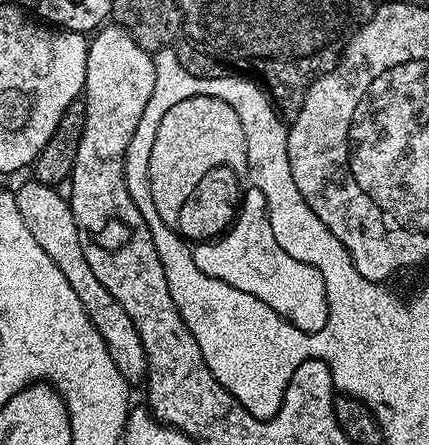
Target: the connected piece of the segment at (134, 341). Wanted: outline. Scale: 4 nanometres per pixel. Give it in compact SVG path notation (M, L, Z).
M28 181L21 188L16 188L17 204L19 213L23 213L23 221L27 221L27 229L39 241L47 257L59 265L59 273L67 277L71 289L75 289L79 301L83 301L83 309L87 309L87 317L99 329L105 348L111 353L111 361L115 361L115 369L123 373L123 377L129 384L137 385L146 382L149 366L147 365L147 353L143 353L143 341L139 341L139 333L127 317L127 309L103 289L103 281L91 273L91 265L87 265L87 257L83 257L83 245L79 245L79 229L75 225L73 211L69 207L69 200L64 194L60 195L57 187L48 187L36 181Z

